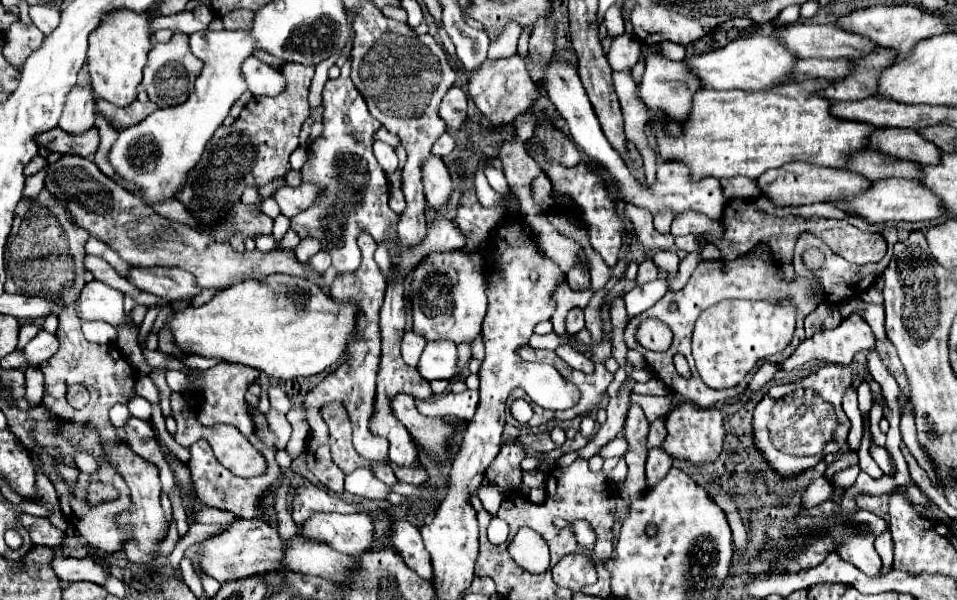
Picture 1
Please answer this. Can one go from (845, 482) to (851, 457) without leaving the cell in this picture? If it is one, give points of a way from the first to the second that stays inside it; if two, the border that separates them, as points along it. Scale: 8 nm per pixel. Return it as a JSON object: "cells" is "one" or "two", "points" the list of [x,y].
{"cells":"two","points":[[829,480],[834,474],[859,464]]}

